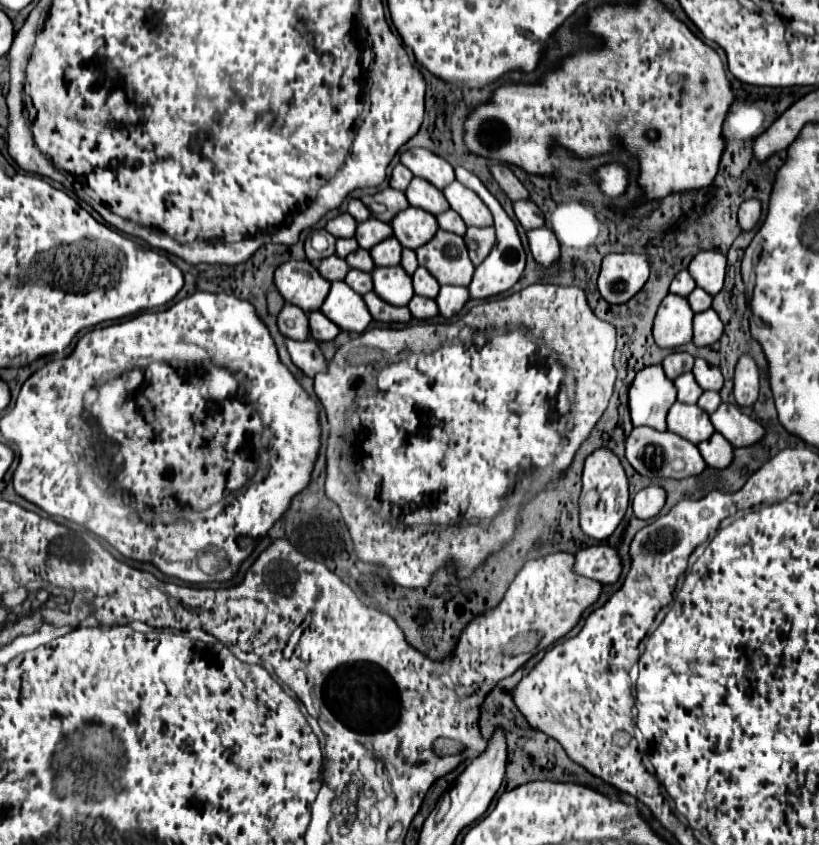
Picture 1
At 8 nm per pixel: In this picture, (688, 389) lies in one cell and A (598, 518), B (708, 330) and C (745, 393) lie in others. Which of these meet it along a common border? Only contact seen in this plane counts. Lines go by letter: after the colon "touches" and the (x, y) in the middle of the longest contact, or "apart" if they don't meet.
A: apart
B: apart
C: apart

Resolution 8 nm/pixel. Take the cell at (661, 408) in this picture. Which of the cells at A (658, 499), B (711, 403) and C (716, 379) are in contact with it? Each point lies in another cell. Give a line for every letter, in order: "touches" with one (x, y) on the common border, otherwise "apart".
A: apart
B: apart
C: apart

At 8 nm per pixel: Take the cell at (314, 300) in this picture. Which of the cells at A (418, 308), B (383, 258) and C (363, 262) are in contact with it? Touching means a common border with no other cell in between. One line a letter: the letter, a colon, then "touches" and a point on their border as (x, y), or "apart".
A: apart
B: apart
C: apart

